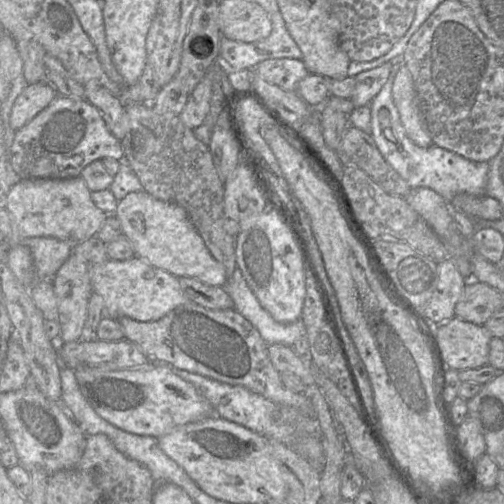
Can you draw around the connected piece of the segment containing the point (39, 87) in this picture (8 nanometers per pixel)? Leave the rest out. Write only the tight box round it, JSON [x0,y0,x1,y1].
[10,82,58,131]

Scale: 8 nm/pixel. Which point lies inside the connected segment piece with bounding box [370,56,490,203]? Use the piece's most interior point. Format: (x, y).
(448, 174)

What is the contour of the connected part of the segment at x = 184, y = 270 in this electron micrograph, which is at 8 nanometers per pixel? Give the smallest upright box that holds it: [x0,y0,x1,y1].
[114,191,228,287]

